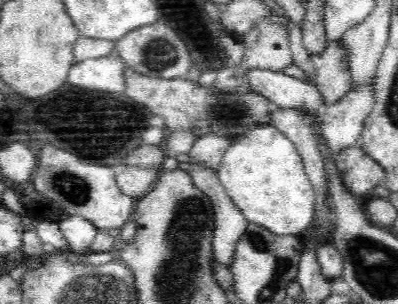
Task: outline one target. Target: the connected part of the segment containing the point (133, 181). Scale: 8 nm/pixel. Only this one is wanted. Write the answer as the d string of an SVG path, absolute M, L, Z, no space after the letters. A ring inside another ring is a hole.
M120 166L117 168L115 179L122 193L139 199L144 194L152 191L159 174L160 169L156 168Z

